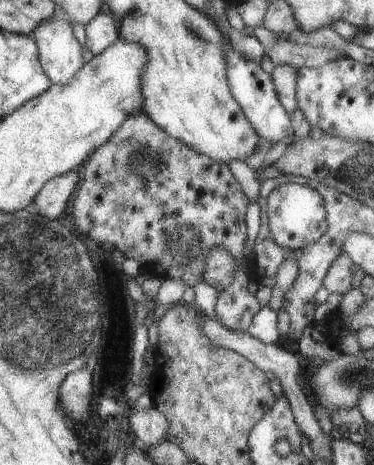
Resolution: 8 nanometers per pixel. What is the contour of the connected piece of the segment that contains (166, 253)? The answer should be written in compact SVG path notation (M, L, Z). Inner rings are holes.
M143 111L137 116L129 115L117 128L111 138L97 147L83 165L80 187L73 200L73 222L84 236L99 244L115 247L125 259L138 261L147 274L161 278L181 278L185 286L202 281L205 256L215 247L225 248L235 260L233 280L227 288L217 292L215 316L225 328L235 332L246 332L251 318L260 304L247 292L250 285L250 267L241 258L245 242L245 210L249 198L223 162L211 160L184 141L169 136L159 128Z

